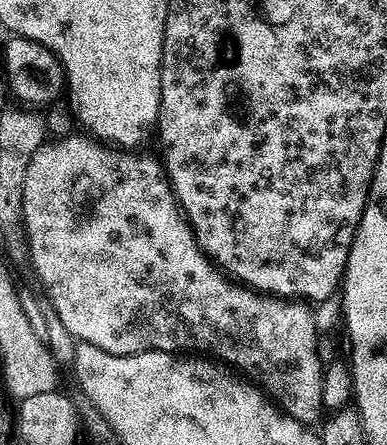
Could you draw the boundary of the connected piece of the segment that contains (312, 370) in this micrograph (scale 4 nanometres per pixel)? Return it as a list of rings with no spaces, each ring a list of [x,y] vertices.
[[[74,133],[71,137],[58,137],[55,141],[50,139],[43,143],[32,155],[27,178],[24,179],[24,191],[28,194],[28,208],[25,216],[26,228],[29,230],[28,261],[29,264],[34,264],[33,272],[41,279],[45,296],[50,298],[56,314],[60,315],[65,332],[71,338],[92,343],[100,347],[100,351],[112,355],[136,355],[144,351],[176,354],[189,351],[194,355],[209,355],[233,367],[239,374],[245,375],[253,384],[265,390],[277,402],[283,413],[295,417],[307,427],[313,426],[315,424],[313,421],[317,422],[324,413],[322,403],[324,364],[317,357],[317,341],[320,338],[320,332],[318,332],[317,323],[314,322],[314,313],[310,310],[313,308],[305,300],[267,295],[227,276],[198,245],[198,240],[194,237],[194,228],[190,226],[182,206],[178,204],[178,197],[174,193],[173,186],[170,185],[170,178],[167,177],[165,168],[155,158],[154,162],[150,157],[137,157],[132,153],[134,151],[103,143],[97,136],[82,133]]]

